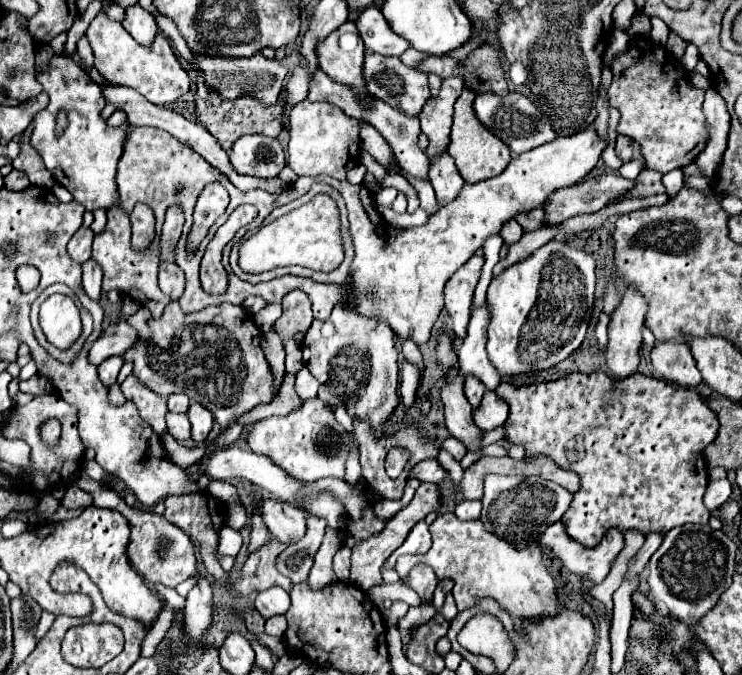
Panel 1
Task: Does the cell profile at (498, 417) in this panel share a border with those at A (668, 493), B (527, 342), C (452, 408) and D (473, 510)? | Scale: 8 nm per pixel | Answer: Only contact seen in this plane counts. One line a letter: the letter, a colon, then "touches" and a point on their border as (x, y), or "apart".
A: touches (506, 403)
B: apart
C: touches (476, 424)
D: apart

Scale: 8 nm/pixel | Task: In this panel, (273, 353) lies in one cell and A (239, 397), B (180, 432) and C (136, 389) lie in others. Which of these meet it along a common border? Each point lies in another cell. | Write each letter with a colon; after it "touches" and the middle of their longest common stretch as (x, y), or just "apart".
A: touches (268, 365)
B: apart
C: apart

